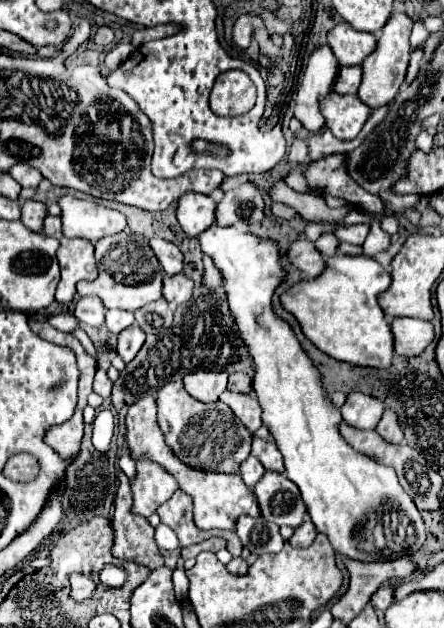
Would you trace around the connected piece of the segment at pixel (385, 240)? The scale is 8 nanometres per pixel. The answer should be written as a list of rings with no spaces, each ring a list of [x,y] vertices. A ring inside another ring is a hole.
[[[375,221],[371,227],[371,233],[367,235],[367,239],[363,243],[363,255],[375,257],[375,253],[385,251],[385,249],[389,249],[389,235],[383,233],[379,227],[379,221]]]

